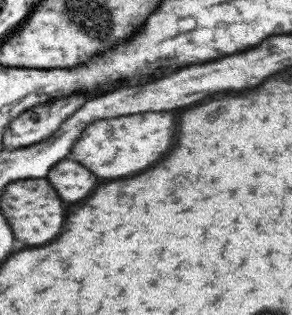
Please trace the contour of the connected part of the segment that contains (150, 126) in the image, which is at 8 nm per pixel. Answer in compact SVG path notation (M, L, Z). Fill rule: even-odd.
M144 112L120 116L112 120L98 120L86 128L82 138L74 144L70 160L90 168L100 178L120 178L150 168L164 154L168 154L176 134L176 116L172 112Z

